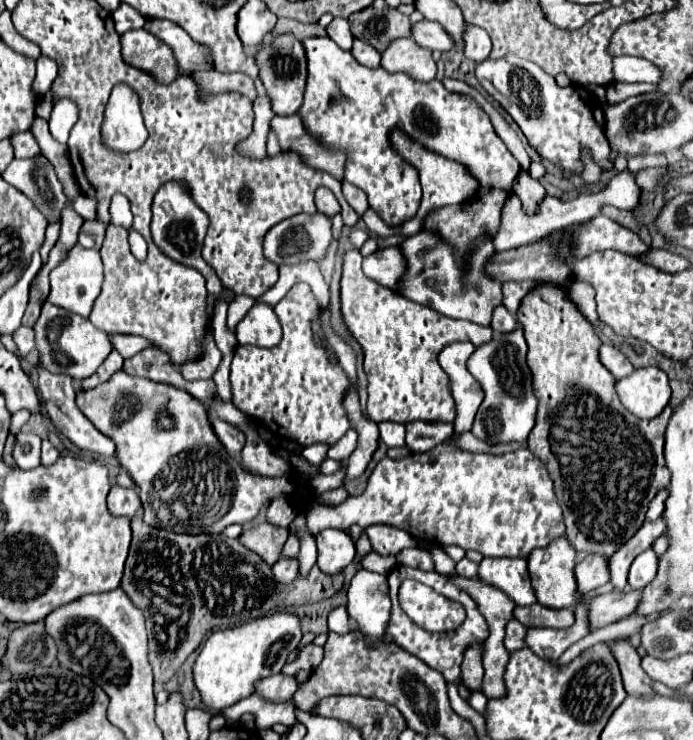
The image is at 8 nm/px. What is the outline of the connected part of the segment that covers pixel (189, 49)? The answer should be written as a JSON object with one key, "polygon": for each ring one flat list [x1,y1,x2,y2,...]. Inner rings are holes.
{"polygon":[[148,19,144,29,174,49,174,55,176,55,176,61,182,73,214,69,210,47,194,43,194,39,184,29,176,27,174,23,168,23,164,19]]}

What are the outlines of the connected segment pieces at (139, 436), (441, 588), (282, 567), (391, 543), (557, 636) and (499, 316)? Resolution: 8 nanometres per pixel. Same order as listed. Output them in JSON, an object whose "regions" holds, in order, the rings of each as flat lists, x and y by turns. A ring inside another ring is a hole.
{"regions":[[[118,371,108,383,96,387,96,391,78,393,76,403,80,411,92,421,92,425,98,427,100,433,116,441,120,465,128,469,130,477,140,487,144,521,148,525,188,535,222,533,232,523,252,523,270,499,288,497,292,493,290,477,262,477,242,469,242,465,234,461,226,447,216,439,206,407,184,389]],[[398,565,398,567,394,567,394,569,388,573,388,585,390,585,390,599,392,599,392,613,390,613,390,621,388,621,388,627,386,627,386,631,388,631,386,635,390,635,396,643,400,643,400,645,402,645,406,651,410,651,412,655,420,657,426,665,430,665,432,669,440,671,446,681,458,681,458,679,460,679,460,663,462,663,464,651,466,651,470,645,482,643,482,641,488,637,488,625,486,625,486,619,482,617,482,613,478,611,476,601,474,601,466,591,462,591,460,587,456,587,448,577,444,577,444,575,436,573,436,571,426,573,426,571,420,571,420,569,406,567,406,565],[408,577,410,577,410,579,416,579,416,581,420,581,420,583,424,583,424,585,434,587,438,593,444,593,444,595,450,597,452,601,460,601,460,603,464,605,464,609,466,609,466,621,464,621,460,627,452,629,452,631,440,631,440,633,432,633,432,631,426,631,426,629,418,627,418,625,402,611,402,607,400,607,400,603,398,603,398,591,396,591,396,589,398,589,400,583,402,583,404,579,408,579]],[[286,557,278,559,278,561,274,563,274,567,272,567,274,579,276,579,278,583,290,583,292,579,296,579,296,577,300,575,298,569,300,569,298,559,286,559]],[[372,525,366,529,366,533,370,537,372,549,380,555,398,555,402,549,418,545,412,535,388,525]],[[606,583,598,589,594,589,592,593,584,593,580,597,579,603,575,608,575,622,568,629,528,629,526,635,526,643,528,647,542,659,554,661,558,659,570,645,574,645,576,641,580,641,582,637,586,637,590,633,590,621,588,621,588,601,600,593,606,593,606,587,614,587,612,583]],[[498,305,492,315,492,329,498,333,512,333,516,329,516,317,504,305]]]}

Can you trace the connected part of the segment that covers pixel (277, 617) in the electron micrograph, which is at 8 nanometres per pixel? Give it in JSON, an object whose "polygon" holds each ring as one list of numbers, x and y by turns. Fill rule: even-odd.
{"polygon":[[278,611,262,619,254,619,234,629,216,631,204,643,202,653,194,665,194,681,202,695,204,705,218,713,224,707,238,703,254,693,254,683,282,671,288,655,302,639,300,619,294,613]]}

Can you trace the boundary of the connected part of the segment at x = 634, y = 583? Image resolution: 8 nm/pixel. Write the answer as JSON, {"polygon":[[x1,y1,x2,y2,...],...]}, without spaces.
{"polygon":[[648,549,634,559,628,583,632,589,644,589,656,577,656,573,658,573,658,555,654,553,654,549]]}

